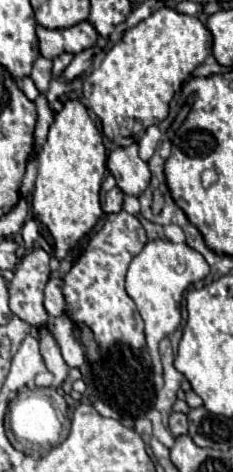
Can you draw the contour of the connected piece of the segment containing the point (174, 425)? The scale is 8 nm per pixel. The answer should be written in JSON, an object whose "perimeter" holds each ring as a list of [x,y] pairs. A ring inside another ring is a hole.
{"perimeter":[[[172,412],[170,414],[170,420],[168,420],[168,430],[174,438],[182,436],[188,432],[188,420],[186,420],[186,414],[178,414],[178,412]]]}

